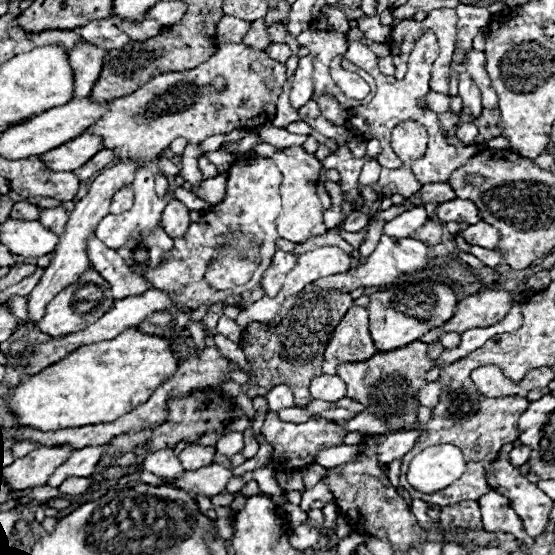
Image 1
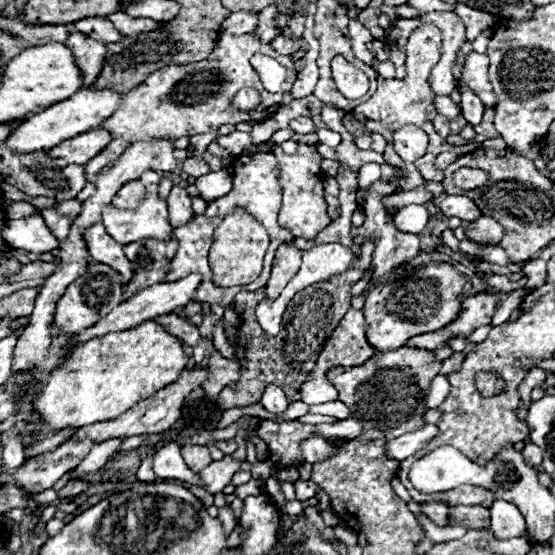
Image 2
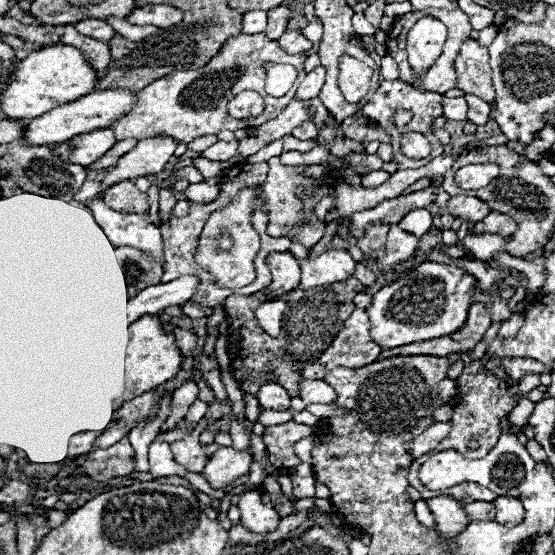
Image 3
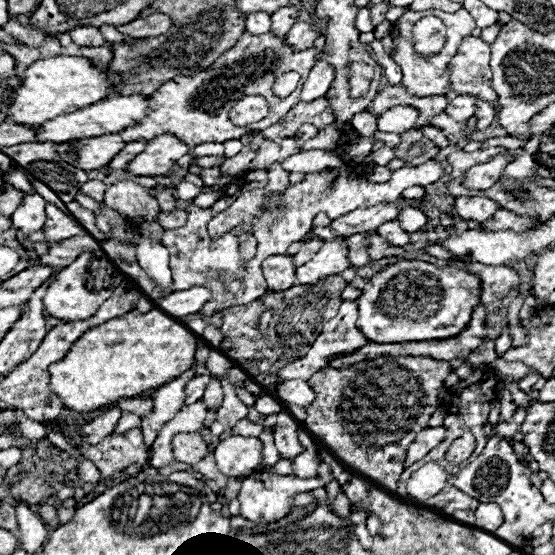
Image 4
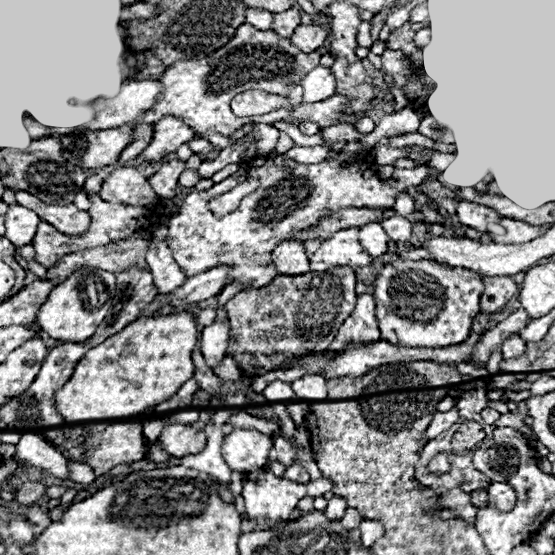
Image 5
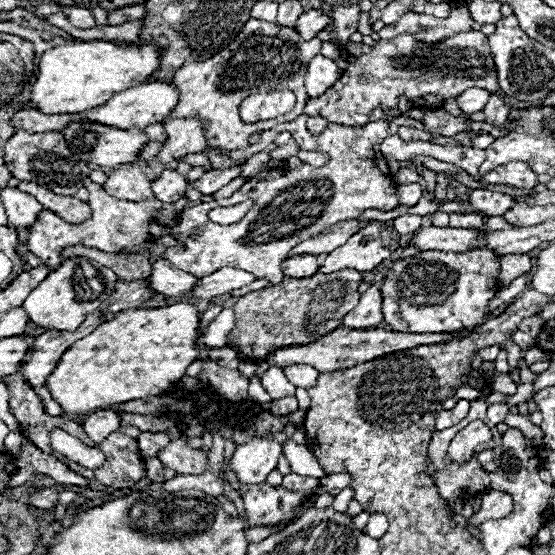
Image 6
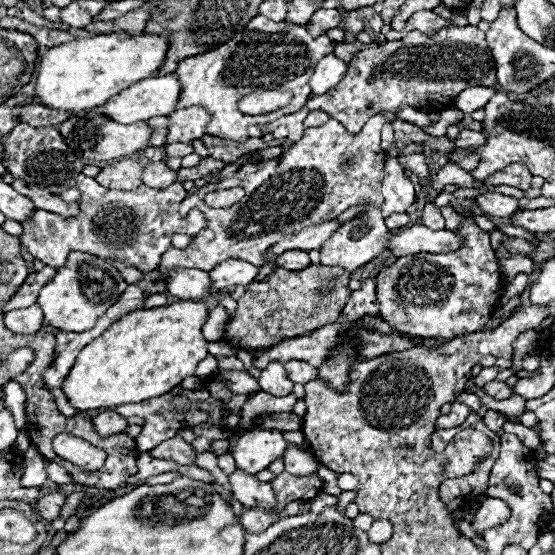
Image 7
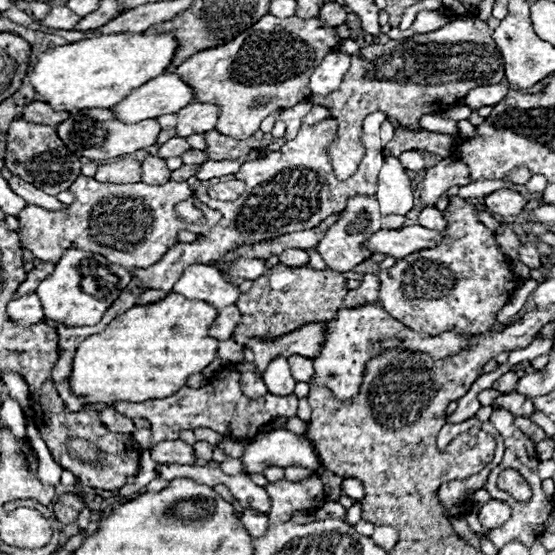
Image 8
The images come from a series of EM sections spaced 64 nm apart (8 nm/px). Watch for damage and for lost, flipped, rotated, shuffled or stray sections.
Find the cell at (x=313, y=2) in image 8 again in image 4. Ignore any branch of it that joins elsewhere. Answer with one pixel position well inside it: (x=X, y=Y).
(x=284, y=19)

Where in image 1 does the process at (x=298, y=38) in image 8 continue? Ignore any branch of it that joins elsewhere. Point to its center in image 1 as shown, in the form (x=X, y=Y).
(x=140, y=126)

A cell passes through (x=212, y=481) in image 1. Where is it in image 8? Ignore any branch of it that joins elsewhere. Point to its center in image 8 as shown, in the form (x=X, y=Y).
(x=277, y=448)

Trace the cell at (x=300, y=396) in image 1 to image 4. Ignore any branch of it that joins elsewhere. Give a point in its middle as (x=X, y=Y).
(x=300, y=313)

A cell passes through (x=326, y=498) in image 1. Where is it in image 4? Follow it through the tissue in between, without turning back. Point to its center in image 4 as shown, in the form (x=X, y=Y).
(x=306, y=465)

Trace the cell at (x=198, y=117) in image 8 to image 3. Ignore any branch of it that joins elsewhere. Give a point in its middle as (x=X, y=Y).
(x=149, y=158)

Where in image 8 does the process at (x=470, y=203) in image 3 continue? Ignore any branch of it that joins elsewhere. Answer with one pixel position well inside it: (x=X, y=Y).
(x=503, y=203)

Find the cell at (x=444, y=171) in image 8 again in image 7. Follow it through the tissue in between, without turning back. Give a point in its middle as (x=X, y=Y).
(x=451, y=174)

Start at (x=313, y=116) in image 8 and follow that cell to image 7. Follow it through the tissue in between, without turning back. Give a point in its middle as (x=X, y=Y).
(x=316, y=119)

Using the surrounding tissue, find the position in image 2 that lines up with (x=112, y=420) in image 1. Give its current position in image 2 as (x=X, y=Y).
(x=117, y=420)

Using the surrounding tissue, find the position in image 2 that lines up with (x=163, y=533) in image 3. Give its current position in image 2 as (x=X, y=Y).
(x=167, y=534)

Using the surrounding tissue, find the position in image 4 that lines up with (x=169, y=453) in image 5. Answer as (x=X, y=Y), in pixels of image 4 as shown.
(x=169, y=459)

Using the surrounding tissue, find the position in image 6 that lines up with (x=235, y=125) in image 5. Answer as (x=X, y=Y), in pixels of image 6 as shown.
(x=241, y=134)

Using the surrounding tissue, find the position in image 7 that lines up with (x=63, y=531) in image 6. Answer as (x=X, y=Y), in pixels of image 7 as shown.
(x=63, y=535)

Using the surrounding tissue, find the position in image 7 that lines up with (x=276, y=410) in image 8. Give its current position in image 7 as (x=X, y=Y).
(x=273, y=407)

